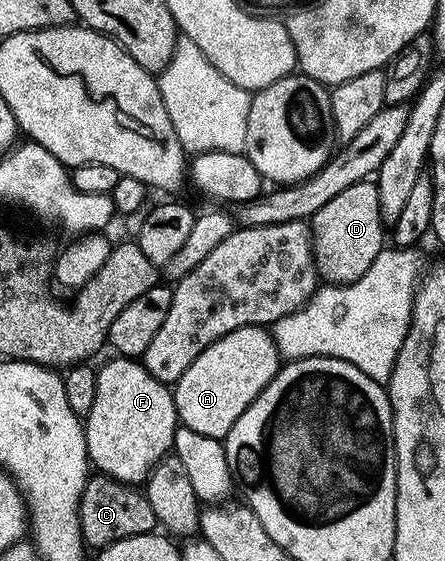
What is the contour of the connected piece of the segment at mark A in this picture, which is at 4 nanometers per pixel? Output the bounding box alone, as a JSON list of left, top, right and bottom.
[173,324,280,440]

